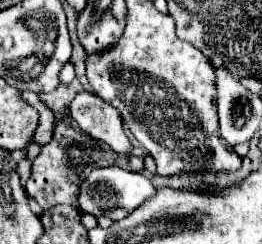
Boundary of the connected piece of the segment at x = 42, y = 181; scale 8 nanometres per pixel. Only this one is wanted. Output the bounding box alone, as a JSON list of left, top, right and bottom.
[26,108,126,210]

